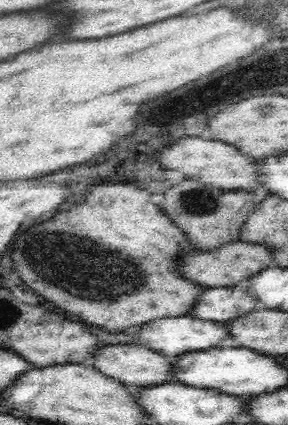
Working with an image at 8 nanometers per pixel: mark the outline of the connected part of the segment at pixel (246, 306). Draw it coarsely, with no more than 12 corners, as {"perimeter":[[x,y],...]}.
{"perimeter":[[205,287],[187,315],[224,324],[258,308],[241,287]]}

